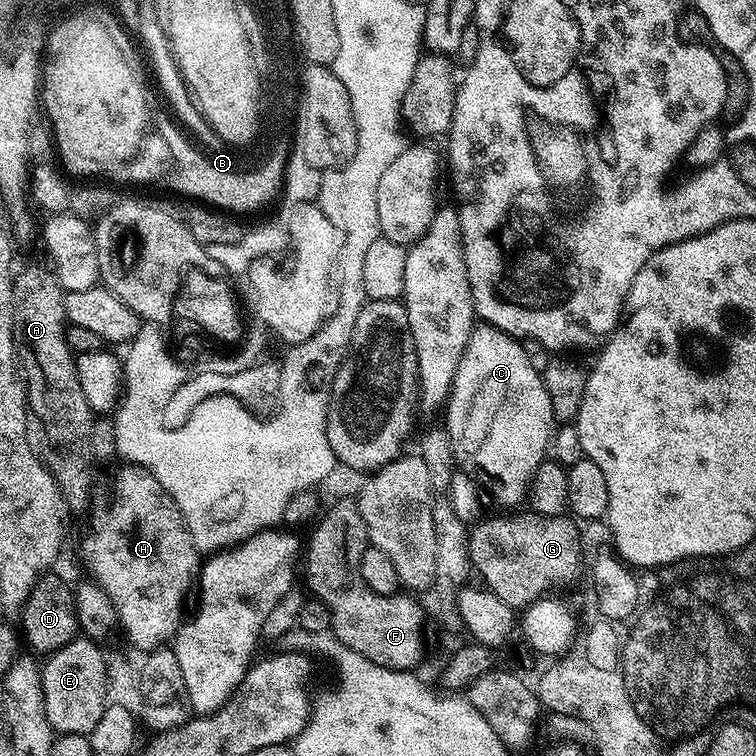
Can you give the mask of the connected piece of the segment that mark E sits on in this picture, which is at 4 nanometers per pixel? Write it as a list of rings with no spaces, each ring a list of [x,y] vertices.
[[[77,638],[70,641],[62,650],[51,653],[48,661],[43,661],[40,677],[42,678],[42,694],[46,706],[46,718],[50,722],[53,733],[82,734],[87,736],[94,730],[98,718],[102,718],[102,710],[109,705],[108,663],[106,652],[103,652],[97,641]]]

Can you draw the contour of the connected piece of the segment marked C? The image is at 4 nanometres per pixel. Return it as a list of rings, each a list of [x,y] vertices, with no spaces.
[[[477,323],[458,362],[446,407],[446,427],[457,465],[487,491],[489,488],[494,499],[504,504],[516,504],[519,500],[521,503],[528,495],[528,483],[532,481],[534,470],[538,470],[546,458],[547,452],[544,451],[548,448],[554,425],[550,394],[546,394],[544,377],[534,370],[534,366],[530,366],[523,343],[517,337],[493,328],[491,324]]]

